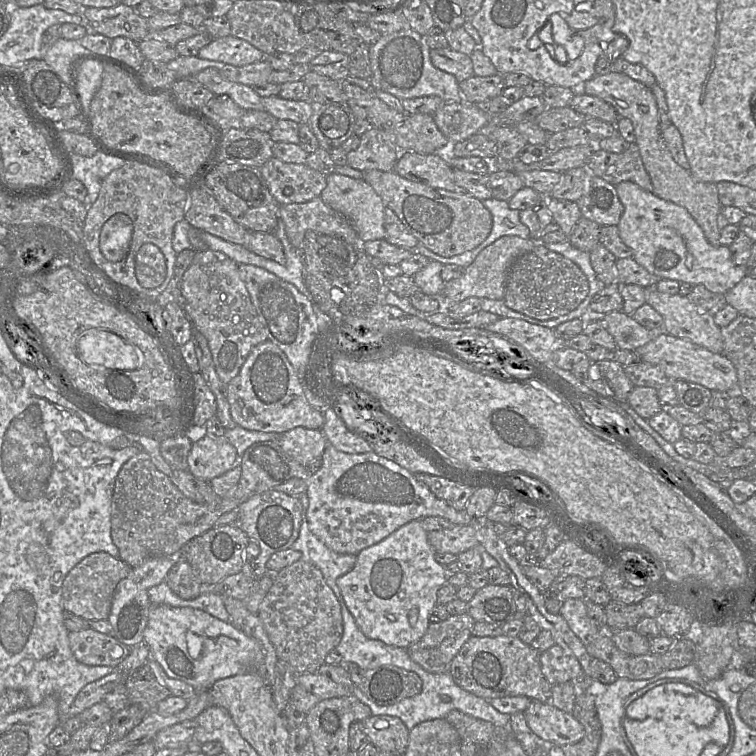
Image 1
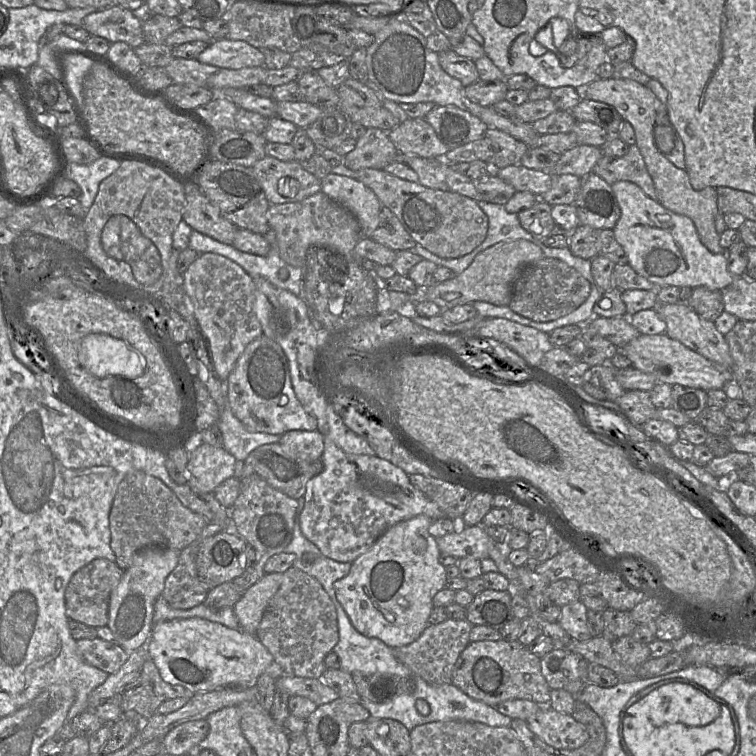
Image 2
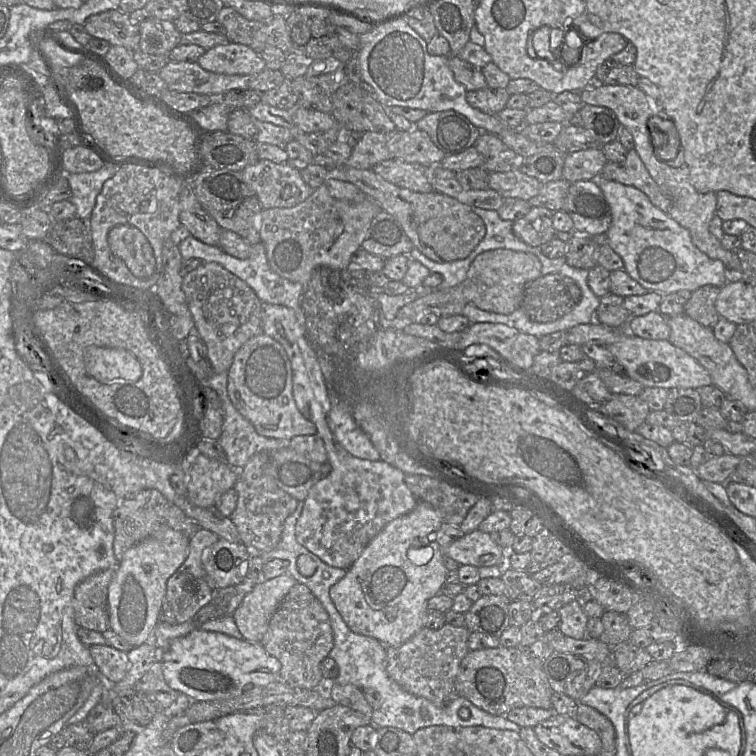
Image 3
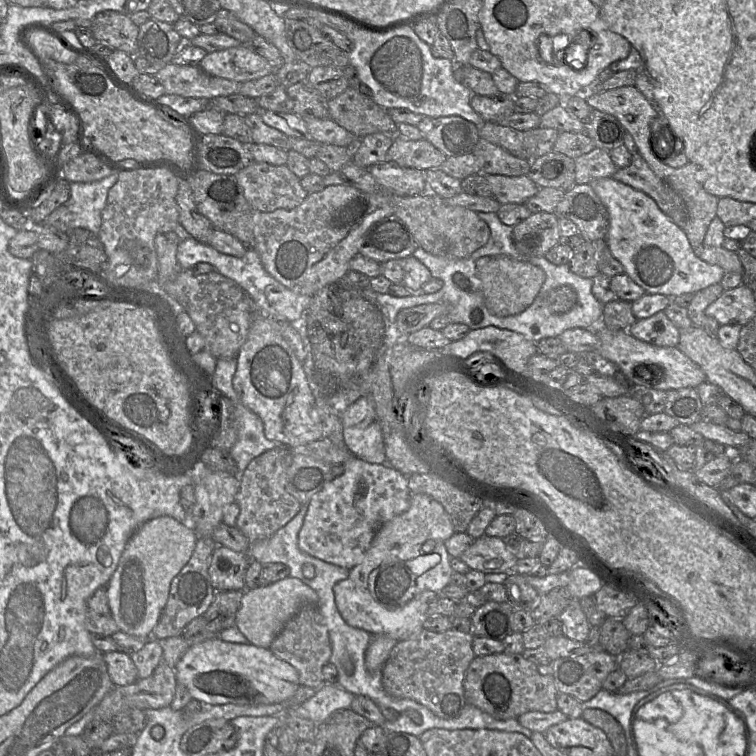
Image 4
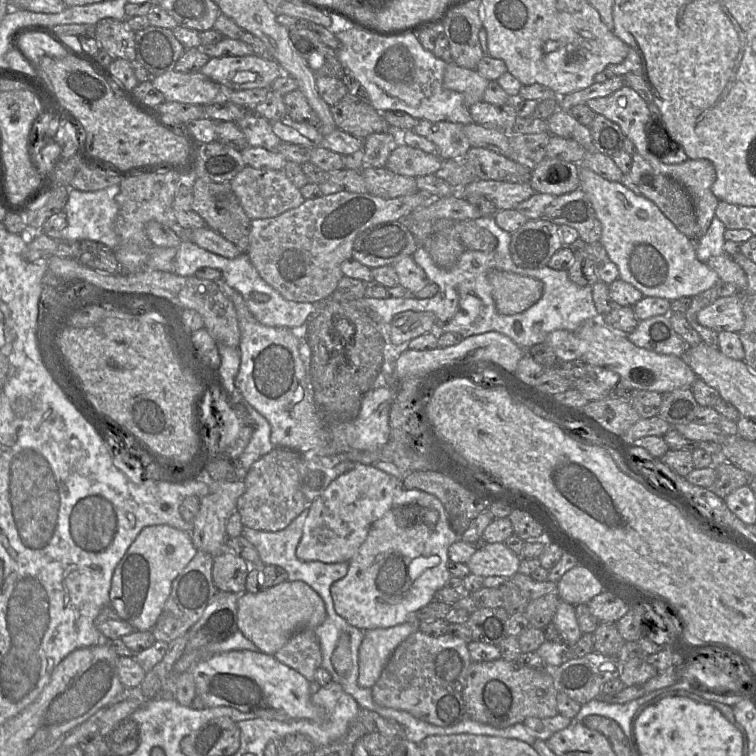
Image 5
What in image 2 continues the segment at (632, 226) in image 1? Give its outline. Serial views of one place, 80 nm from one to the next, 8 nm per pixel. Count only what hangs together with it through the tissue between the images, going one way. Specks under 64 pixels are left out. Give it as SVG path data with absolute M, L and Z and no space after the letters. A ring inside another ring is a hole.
M615 182L611 188L620 208L620 217L612 229L614 237L625 251L628 264L637 274L656 288L704 287L722 291L734 281L736 277L727 269L726 252L710 252L701 242L690 218L666 209L632 182Z

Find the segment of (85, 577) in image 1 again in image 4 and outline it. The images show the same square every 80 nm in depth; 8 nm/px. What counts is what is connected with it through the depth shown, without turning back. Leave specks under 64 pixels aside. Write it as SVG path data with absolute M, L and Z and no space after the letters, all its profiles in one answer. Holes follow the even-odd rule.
M107 587L97 589L87 602L86 628L91 634L112 636L120 631L112 617Z

